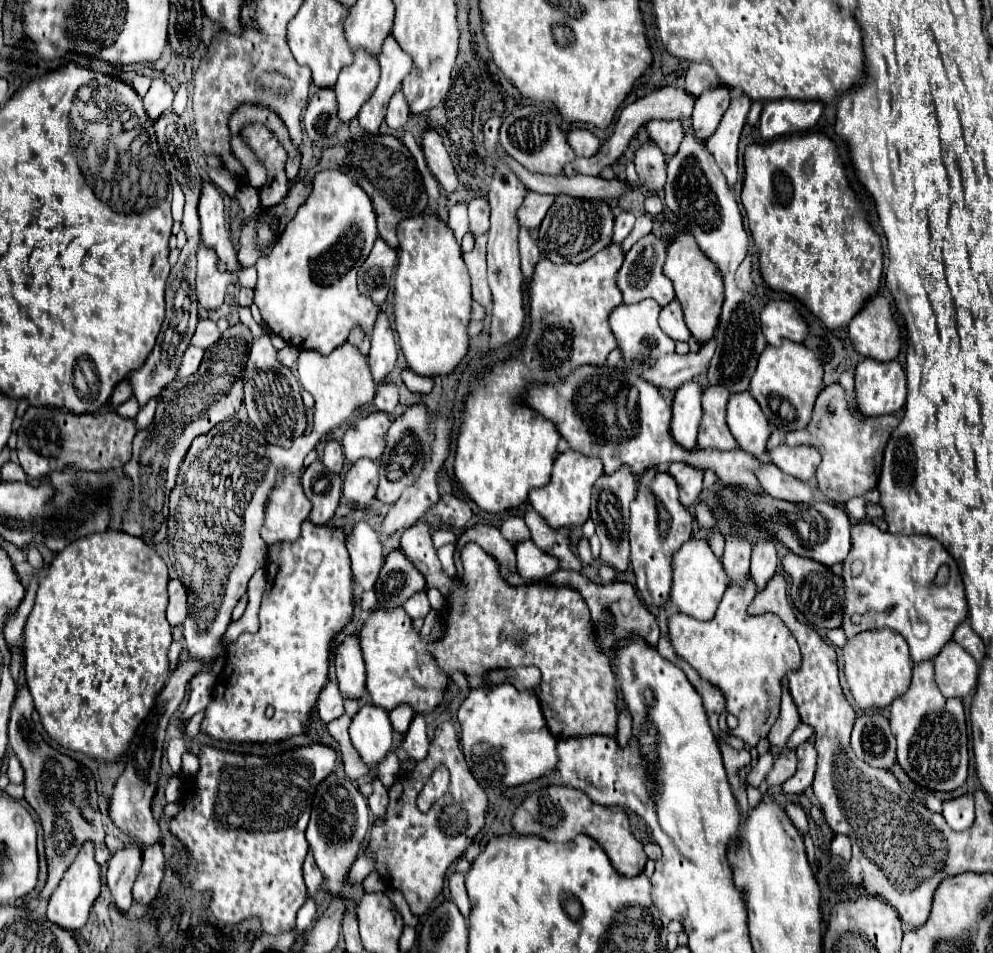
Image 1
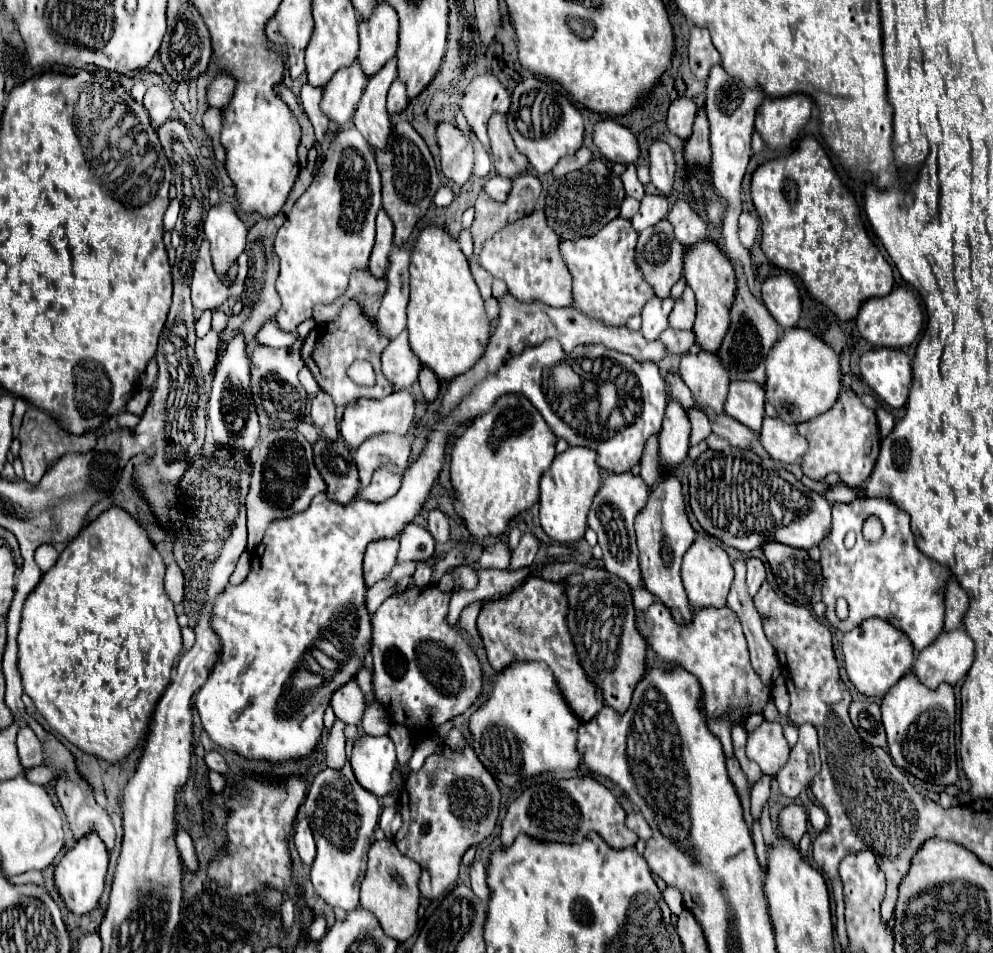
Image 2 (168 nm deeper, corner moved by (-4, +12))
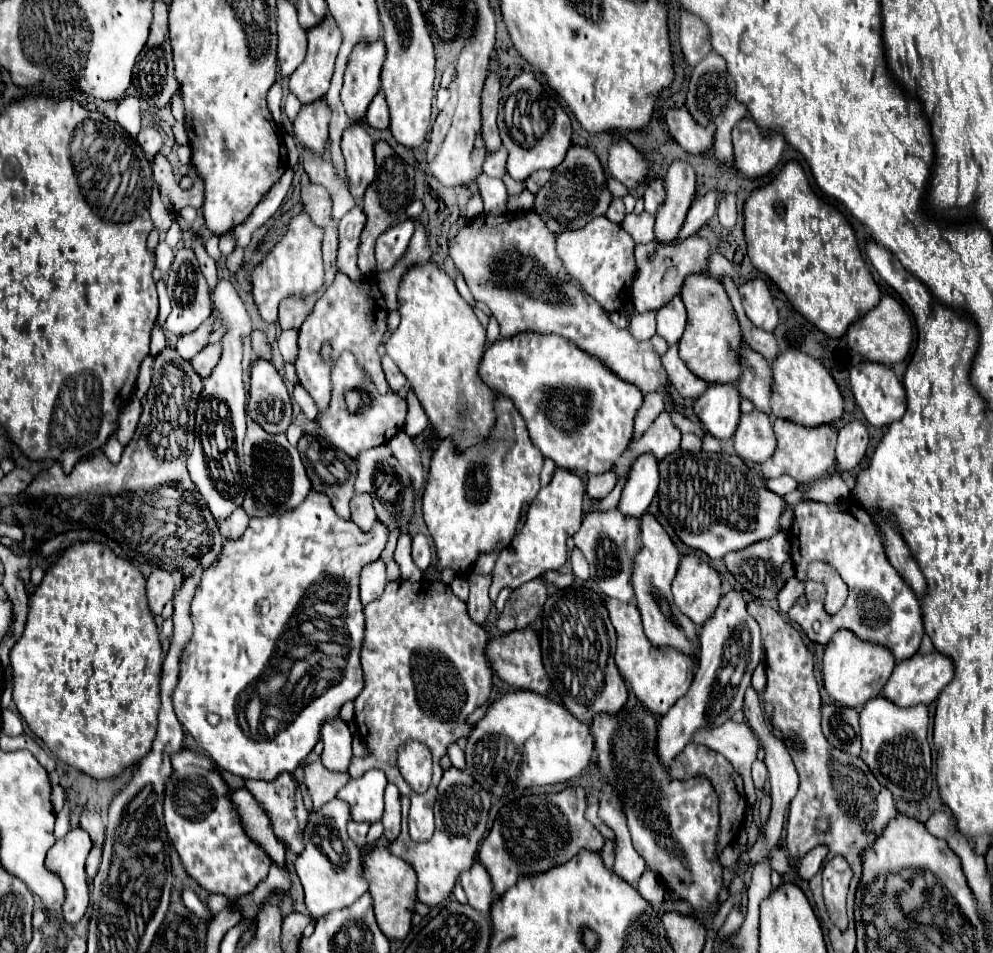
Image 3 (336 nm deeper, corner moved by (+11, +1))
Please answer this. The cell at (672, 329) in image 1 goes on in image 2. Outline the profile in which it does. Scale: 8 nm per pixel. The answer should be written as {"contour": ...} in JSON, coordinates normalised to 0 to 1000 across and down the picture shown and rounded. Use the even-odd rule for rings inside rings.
{"contour":[[[691,300],[687,311],[681,315],[679,325],[675,327],[675,344],[697,346],[699,329],[701,329],[701,313],[699,313],[699,306]]]}

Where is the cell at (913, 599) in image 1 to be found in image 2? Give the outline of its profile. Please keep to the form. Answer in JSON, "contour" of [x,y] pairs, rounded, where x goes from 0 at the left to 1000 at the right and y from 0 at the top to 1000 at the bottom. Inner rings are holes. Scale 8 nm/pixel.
{"contour":[[[880,523],[868,527],[860,525],[856,529],[838,529],[838,558],[828,571],[826,592],[830,600],[828,630],[834,638],[832,648],[842,661],[854,663],[868,651],[882,646],[910,663],[922,682],[931,682],[949,665],[951,617],[959,607],[959,600],[951,596],[951,592],[926,579],[916,556],[916,541],[902,529]],[[878,539],[888,546],[890,560],[884,569],[874,571],[868,562],[868,550]],[[854,558],[862,560],[860,575],[850,573]],[[844,627],[852,627],[856,634],[856,646],[852,651],[846,651],[840,642]]]}

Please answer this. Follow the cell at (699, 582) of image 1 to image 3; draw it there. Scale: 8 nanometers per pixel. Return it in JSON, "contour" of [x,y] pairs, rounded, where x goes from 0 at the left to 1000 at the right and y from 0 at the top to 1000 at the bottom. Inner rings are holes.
{"contour":[[[690,582],[678,610],[678,629],[702,658],[710,656],[726,629],[726,608],[722,599],[704,584]]]}

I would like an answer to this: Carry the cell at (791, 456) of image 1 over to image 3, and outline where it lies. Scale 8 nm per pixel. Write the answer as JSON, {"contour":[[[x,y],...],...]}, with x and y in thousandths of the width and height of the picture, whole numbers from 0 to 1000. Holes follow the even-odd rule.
{"contour":[[[758,429],[756,433],[748,433],[738,456],[738,463],[740,473],[748,484],[768,486],[780,473],[776,438],[762,429]]]}

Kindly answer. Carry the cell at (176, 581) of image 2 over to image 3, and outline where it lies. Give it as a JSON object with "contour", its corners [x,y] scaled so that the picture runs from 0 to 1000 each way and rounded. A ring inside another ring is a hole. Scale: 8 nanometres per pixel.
{"contour":[[[154,597],[148,608],[148,631],[154,645],[160,645],[164,635],[174,626],[176,610],[174,603],[166,597]]]}

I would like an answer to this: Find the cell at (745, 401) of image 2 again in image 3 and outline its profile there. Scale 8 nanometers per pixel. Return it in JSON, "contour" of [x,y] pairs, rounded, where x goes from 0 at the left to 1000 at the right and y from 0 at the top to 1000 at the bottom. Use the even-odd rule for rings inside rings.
{"contour":[[[714,404],[712,410],[700,419],[698,431],[710,446],[710,450],[722,461],[736,461],[742,450],[744,412],[740,404]]]}

